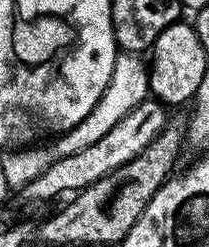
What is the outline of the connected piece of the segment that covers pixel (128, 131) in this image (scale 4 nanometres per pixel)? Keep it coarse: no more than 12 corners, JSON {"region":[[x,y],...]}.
{"region":[[137,104],[97,144],[36,173],[23,202],[70,195],[129,164],[167,127],[168,107]]}

